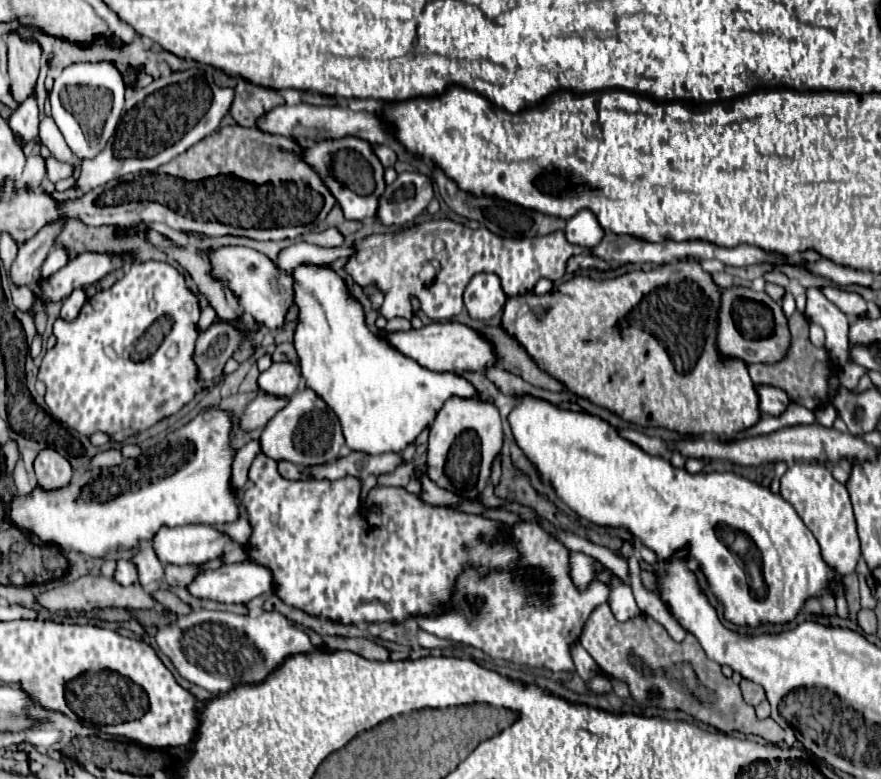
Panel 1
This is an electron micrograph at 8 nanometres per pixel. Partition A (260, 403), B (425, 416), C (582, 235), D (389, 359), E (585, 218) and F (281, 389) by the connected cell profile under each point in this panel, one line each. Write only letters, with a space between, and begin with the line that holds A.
A
B D
C E
F

